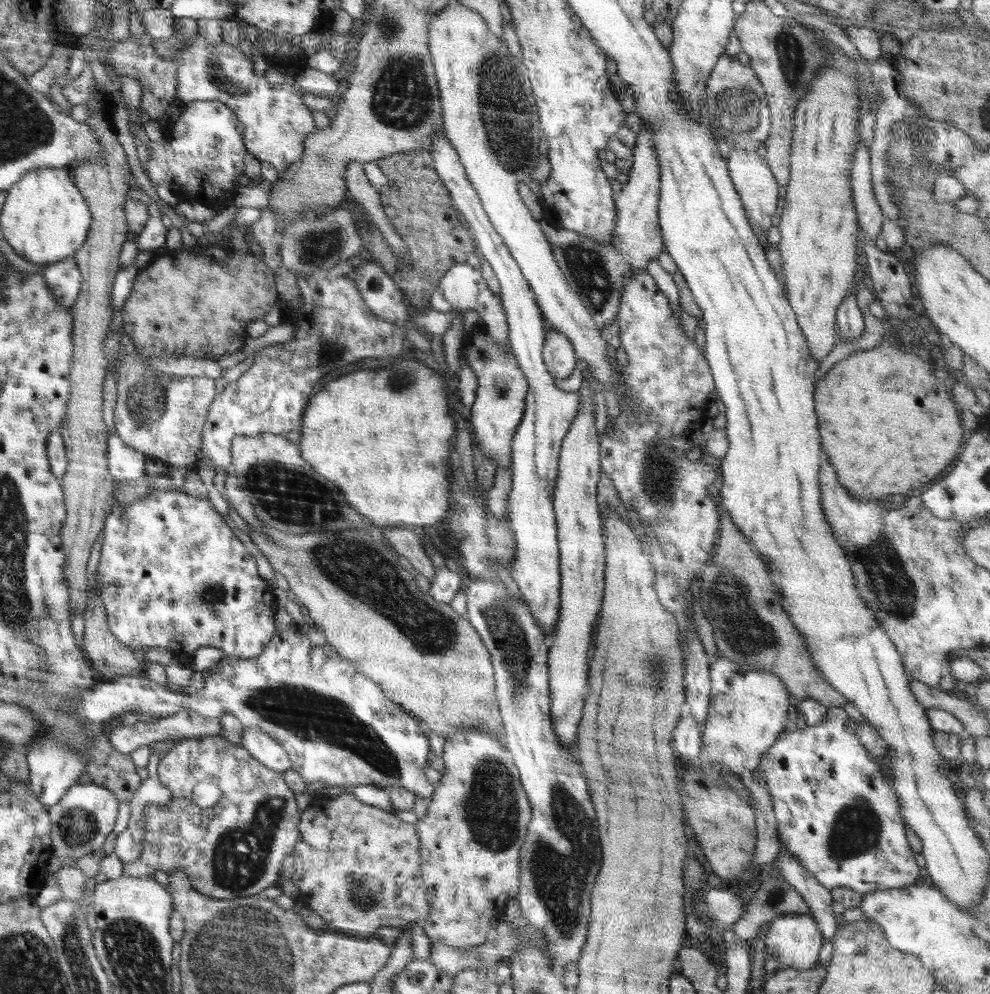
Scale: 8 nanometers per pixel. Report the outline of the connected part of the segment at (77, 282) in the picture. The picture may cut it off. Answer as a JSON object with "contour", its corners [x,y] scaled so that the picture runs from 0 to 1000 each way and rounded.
{"contour":[[[73,259],[43,271],[43,278],[49,294],[57,298],[60,307],[75,310],[77,301],[82,295],[85,279]]]}

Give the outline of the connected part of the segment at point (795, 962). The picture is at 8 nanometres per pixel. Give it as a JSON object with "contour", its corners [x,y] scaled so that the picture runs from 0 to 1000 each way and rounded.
{"contour":[[[818,920],[792,921],[780,926],[773,947],[778,963],[786,963],[789,974],[797,972],[806,976],[818,976],[825,972],[826,962],[830,962],[828,956],[833,949],[824,927]]]}

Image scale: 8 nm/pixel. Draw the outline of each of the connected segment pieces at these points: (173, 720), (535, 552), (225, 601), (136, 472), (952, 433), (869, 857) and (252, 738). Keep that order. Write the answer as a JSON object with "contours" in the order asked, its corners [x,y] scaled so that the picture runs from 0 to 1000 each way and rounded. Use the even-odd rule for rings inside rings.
{"contours":[[[[182,714],[182,716],[174,718],[174,720],[168,720],[168,722],[162,722],[162,724],[160,723],[156,726],[152,726],[149,721],[144,721],[135,730],[125,728],[115,730],[115,733],[108,740],[119,757],[131,759],[137,753],[141,753],[142,749],[154,751],[159,745],[167,745],[169,743],[180,745],[181,743],[186,744],[194,741],[223,740],[223,731],[220,721],[204,721],[198,716],[192,716],[192,714]]],[[[444,130],[436,136],[436,153],[434,154],[438,163],[438,171],[451,187],[458,207],[467,213],[467,217],[471,220],[485,253],[484,256],[493,263],[505,284],[504,298],[512,318],[515,350],[519,354],[518,358],[523,366],[523,371],[534,386],[527,425],[523,427],[517,444],[517,492],[513,499],[512,519],[521,551],[519,564],[514,573],[517,584],[523,588],[525,597],[535,611],[535,617],[543,625],[549,639],[554,640],[553,646],[555,646],[558,633],[564,625],[567,585],[563,523],[559,512],[560,492],[564,481],[564,464],[568,444],[582,420],[582,413],[586,407],[586,396],[584,394],[577,396],[564,390],[560,386],[560,380],[556,374],[553,374],[547,353],[554,329],[549,324],[544,307],[541,305],[540,297],[519,260],[510,249],[507,239],[504,239],[499,232],[478,185],[475,185],[475,181],[472,180],[471,171],[465,163],[463,154]]],[[[158,493],[158,495],[137,503],[127,511],[116,509],[107,521],[106,531],[102,536],[103,549],[101,551],[103,552],[96,582],[99,586],[99,592],[101,592],[101,604],[105,606],[105,612],[107,612],[110,634],[123,648],[135,653],[164,650],[164,652],[173,655],[174,662],[180,662],[185,667],[190,667],[193,658],[204,650],[222,652],[228,661],[236,660],[248,663],[261,660],[269,652],[273,642],[281,635],[278,627],[280,594],[272,590],[272,587],[261,578],[259,561],[253,557],[251,551],[242,544],[234,531],[228,527],[224,518],[216,513],[210,502],[198,501],[198,499],[187,496],[186,493]]],[[[116,431],[111,434],[110,472],[115,483],[135,483],[145,478],[146,463],[142,455],[121,442]]],[[[899,341],[879,352],[862,354],[826,383],[822,404],[829,455],[842,467],[846,485],[865,501],[885,503],[893,497],[925,493],[941,485],[970,457],[978,434],[962,398],[958,396],[958,404],[954,404],[952,396],[952,406],[933,406],[931,410],[931,396],[915,388],[915,384],[931,384],[931,376],[941,374],[937,364],[940,366],[932,352],[911,353]],[[929,412],[933,419],[925,416]],[[943,443],[949,449],[943,449]]],[[[837,711],[836,717],[832,720],[830,726],[816,729],[815,732],[810,732],[810,734],[806,734],[799,729],[796,730],[785,741],[780,752],[776,753],[772,760],[768,762],[763,777],[769,780],[769,783],[775,790],[774,793],[778,795],[778,805],[782,809],[782,821],[785,825],[788,850],[799,859],[804,860],[808,864],[808,868],[812,870],[812,874],[818,876],[818,880],[822,880],[822,883],[831,892],[834,892],[836,895],[844,892],[857,892],[863,895],[863,897],[867,897],[867,899],[875,900],[887,895],[918,892],[925,887],[929,873],[925,868],[925,864],[923,864],[923,858],[914,841],[914,830],[912,829],[911,820],[907,819],[907,800],[905,800],[905,796],[899,790],[900,785],[897,782],[894,771],[883,764],[883,761],[869,748],[869,744],[866,742],[865,726],[859,723],[859,720],[851,711]]],[[[246,733],[243,751],[264,769],[279,778],[286,779],[289,775],[294,774],[293,763],[287,753],[268,737],[258,733]]]]}

